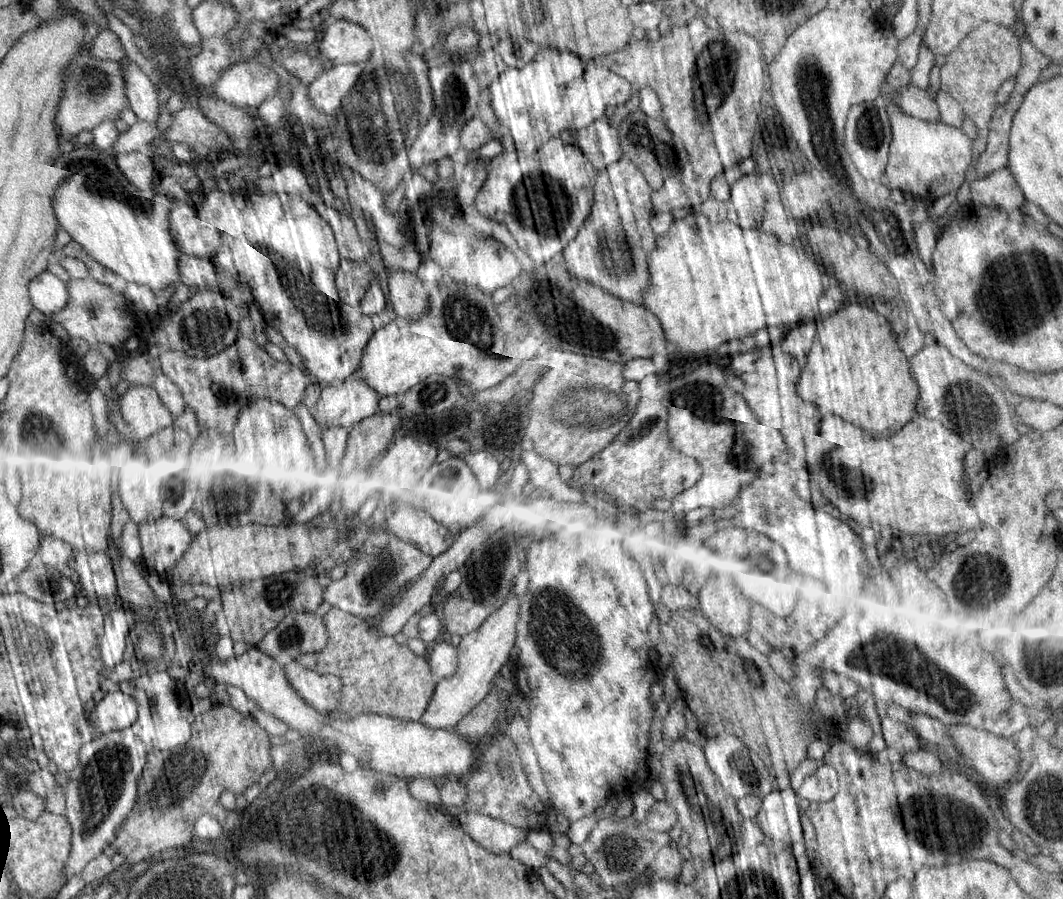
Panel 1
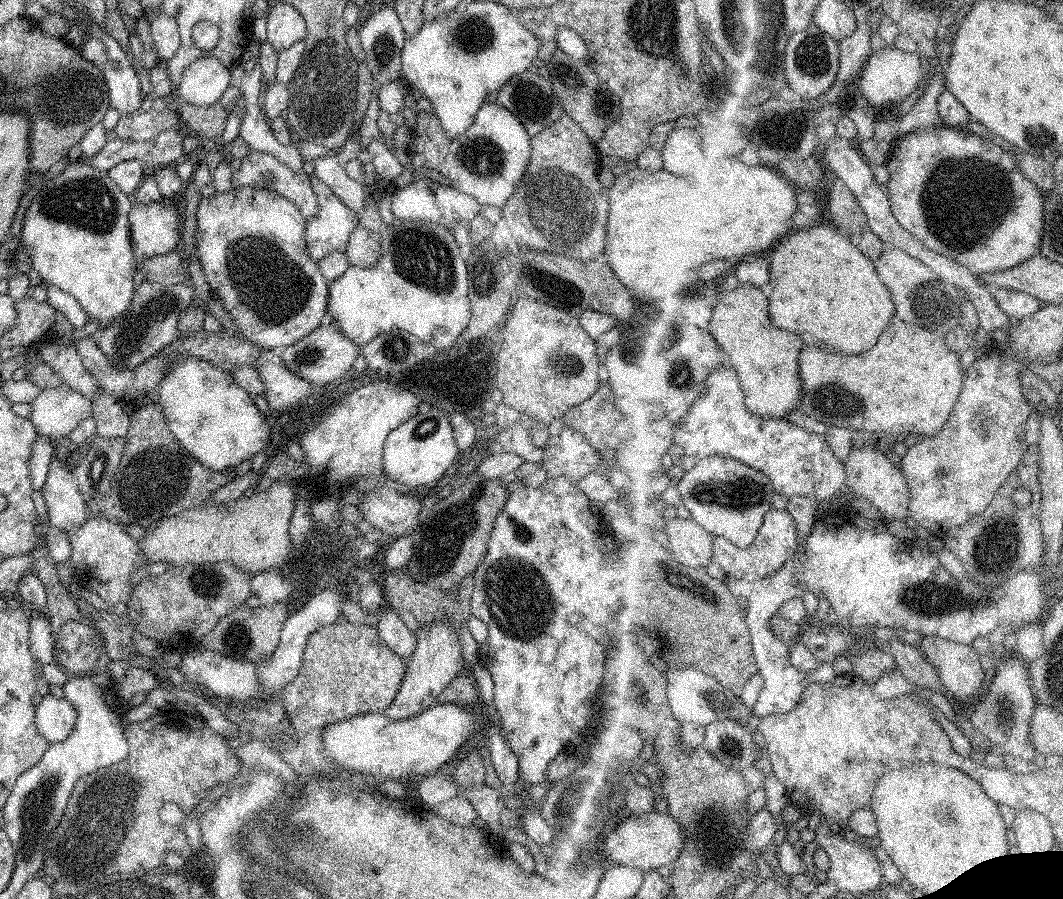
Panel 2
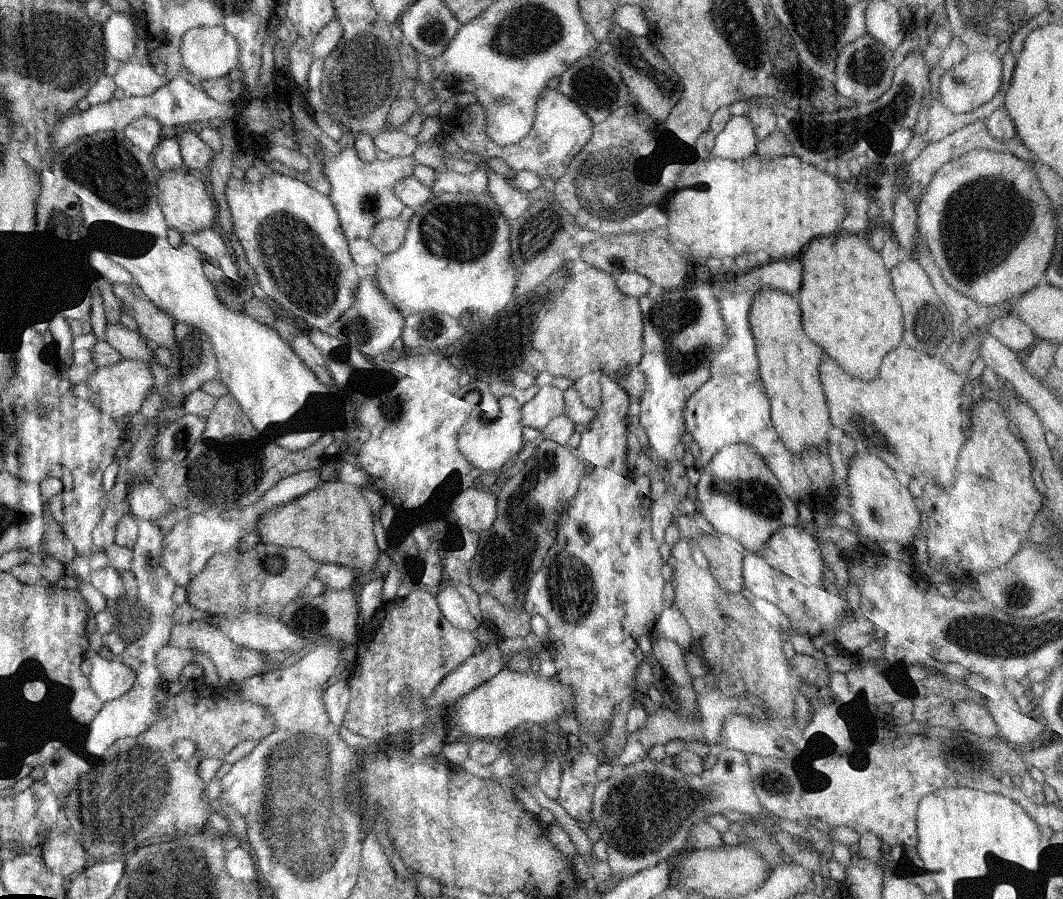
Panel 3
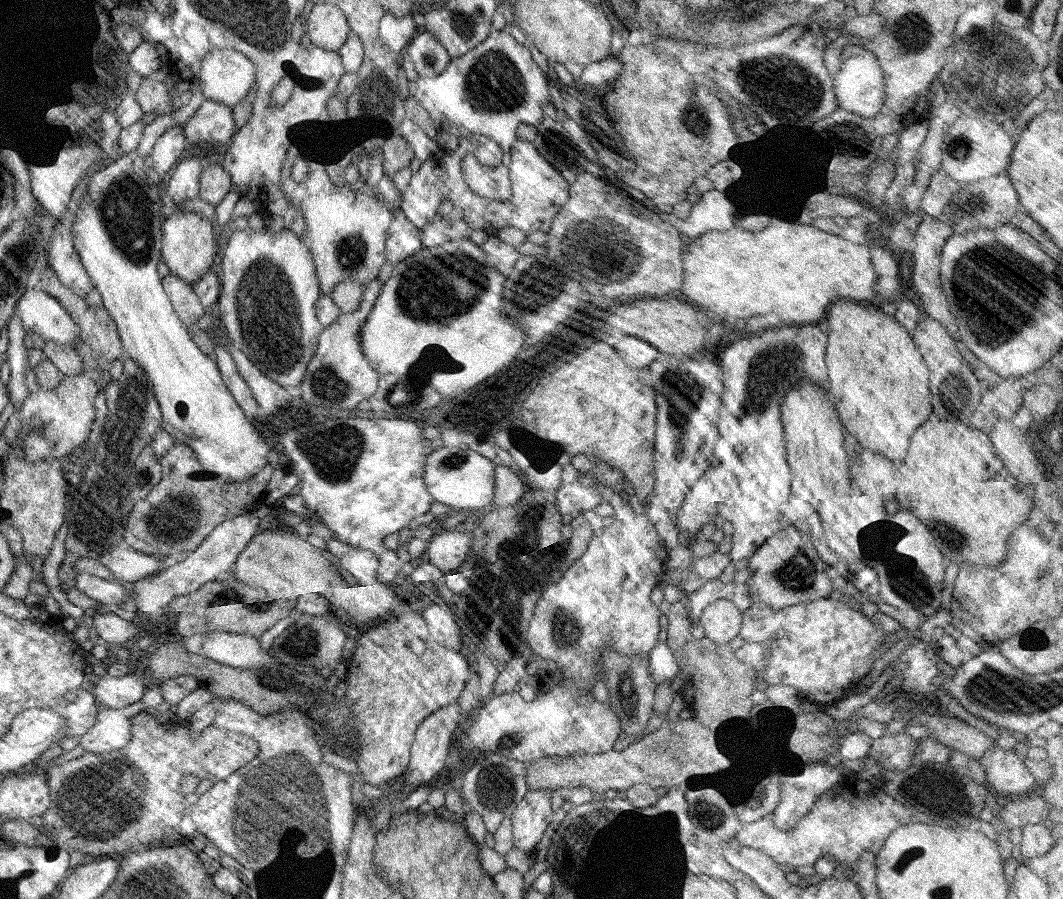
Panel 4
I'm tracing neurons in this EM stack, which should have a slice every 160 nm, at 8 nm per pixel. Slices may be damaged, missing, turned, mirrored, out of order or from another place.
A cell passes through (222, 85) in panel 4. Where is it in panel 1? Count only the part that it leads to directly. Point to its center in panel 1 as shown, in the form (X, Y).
(249, 83)

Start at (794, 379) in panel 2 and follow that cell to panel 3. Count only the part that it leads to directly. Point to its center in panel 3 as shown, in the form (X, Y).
(789, 364)

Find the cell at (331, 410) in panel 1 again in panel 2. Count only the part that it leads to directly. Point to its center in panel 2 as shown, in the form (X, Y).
(324, 357)

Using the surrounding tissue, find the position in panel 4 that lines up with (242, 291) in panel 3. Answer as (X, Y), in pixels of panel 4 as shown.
(193, 319)

